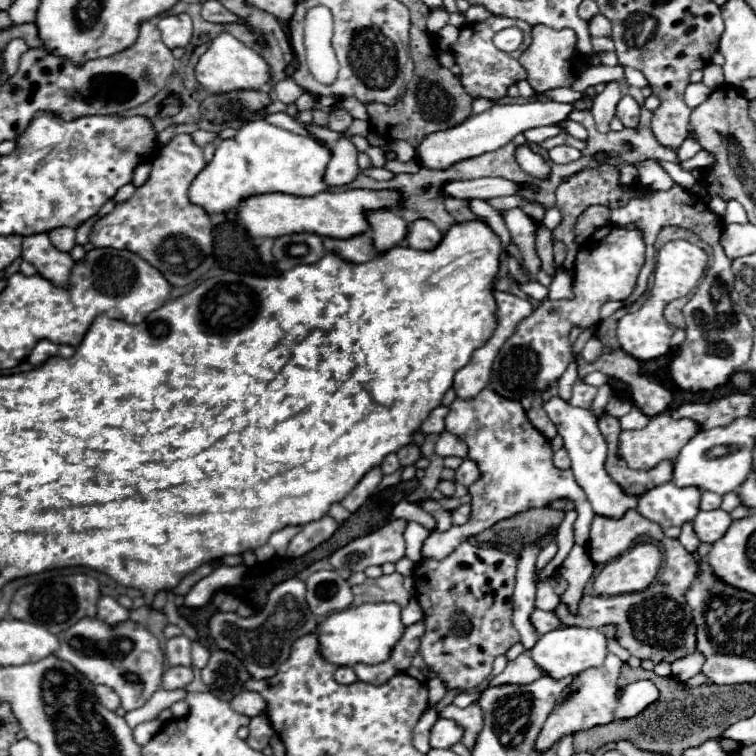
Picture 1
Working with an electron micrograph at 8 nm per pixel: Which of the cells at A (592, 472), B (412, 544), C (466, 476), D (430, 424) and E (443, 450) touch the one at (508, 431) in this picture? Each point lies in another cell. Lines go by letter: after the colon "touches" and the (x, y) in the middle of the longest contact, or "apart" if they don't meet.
A: touches (583, 491)
B: touches (421, 547)
C: touches (479, 470)
D: touches (445, 417)
E: touches (461, 440)

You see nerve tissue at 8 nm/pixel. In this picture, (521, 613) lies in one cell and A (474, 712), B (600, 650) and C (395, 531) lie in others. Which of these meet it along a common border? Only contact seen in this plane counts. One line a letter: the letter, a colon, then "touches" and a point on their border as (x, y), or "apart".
A: apart
B: touches (534, 644)
C: apart

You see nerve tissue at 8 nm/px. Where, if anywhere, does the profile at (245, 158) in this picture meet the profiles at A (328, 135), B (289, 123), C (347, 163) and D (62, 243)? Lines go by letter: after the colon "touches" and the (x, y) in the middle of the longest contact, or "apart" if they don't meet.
A: touches (320, 140)
B: touches (286, 128)
C: touches (325, 167)
D: apart

